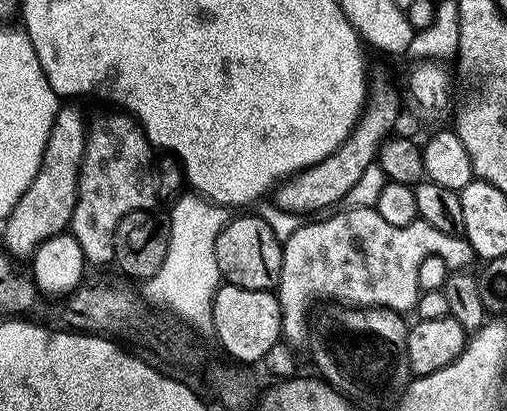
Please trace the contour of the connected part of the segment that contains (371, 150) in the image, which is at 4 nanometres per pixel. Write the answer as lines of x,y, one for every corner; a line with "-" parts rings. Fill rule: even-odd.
383,81
372,82
369,87
367,105
359,117
359,122
351,130
351,136
325,161
306,167
290,179
285,179
278,184
273,191
276,203
274,206
280,211
298,217
315,217
328,209
338,208
342,204
339,202
344,202
353,187
357,185
357,181
361,181
361,175
365,169
376,162
379,146
392,134
392,127
400,112
399,95
395,92
394,85

